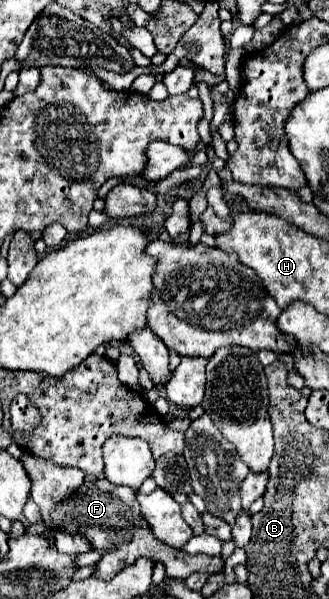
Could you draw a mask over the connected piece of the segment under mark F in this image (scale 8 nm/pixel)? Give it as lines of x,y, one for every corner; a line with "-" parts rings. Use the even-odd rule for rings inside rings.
96,479
94,483
82,487
72,499
64,501
64,505
56,507
56,513
52,515
58,525
62,525
64,533
70,535
86,535
90,541
94,541
96,549
110,547
110,543
116,543
114,551
108,551
102,561
96,563
96,577
112,577
116,571
124,569
124,565
132,565
138,557
146,557
152,561
160,561
166,567
166,575
170,579
186,579
192,573
222,573
224,571
224,561
222,557
210,557
210,555
188,555
180,549
168,547
156,537
152,537
152,531
148,529
148,523
140,517
134,491
130,487
120,487
112,485
108,479
-
110,529
110,533
108,533

